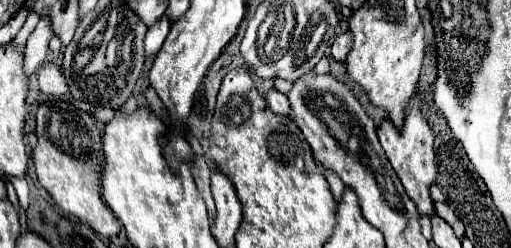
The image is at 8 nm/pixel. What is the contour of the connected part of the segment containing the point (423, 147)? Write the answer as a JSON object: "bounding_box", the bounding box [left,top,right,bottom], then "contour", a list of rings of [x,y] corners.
{"bounding_box":[377,96,437,216],"contour":[[[413,96],[411,102],[405,108],[405,126],[403,130],[397,130],[391,120],[383,120],[383,124],[377,130],[379,142],[397,172],[403,188],[407,190],[409,198],[417,204],[417,210],[421,216],[433,216],[433,198],[431,198],[431,186],[437,178],[437,164],[435,164],[435,150],[433,150],[433,130],[425,122],[421,110],[419,110],[419,96]]]}

